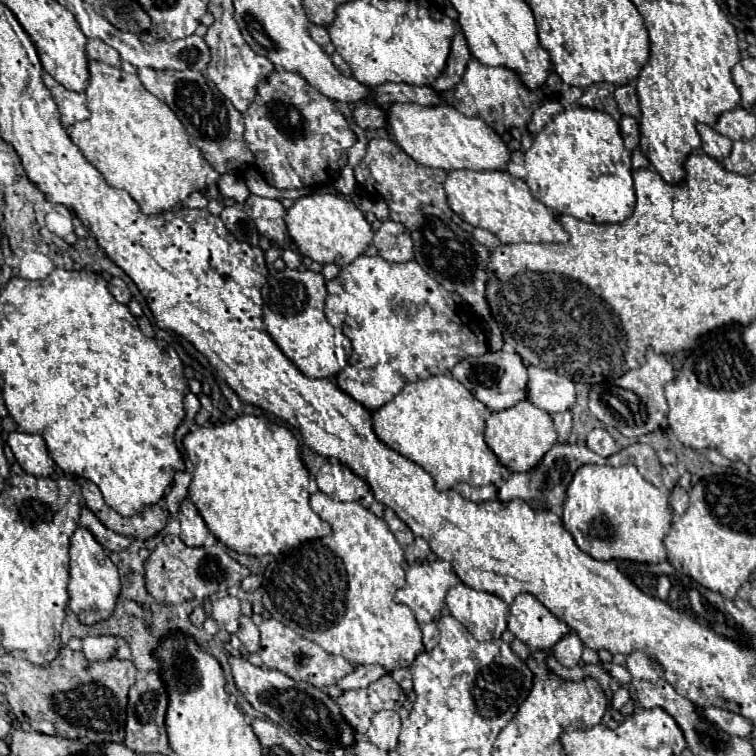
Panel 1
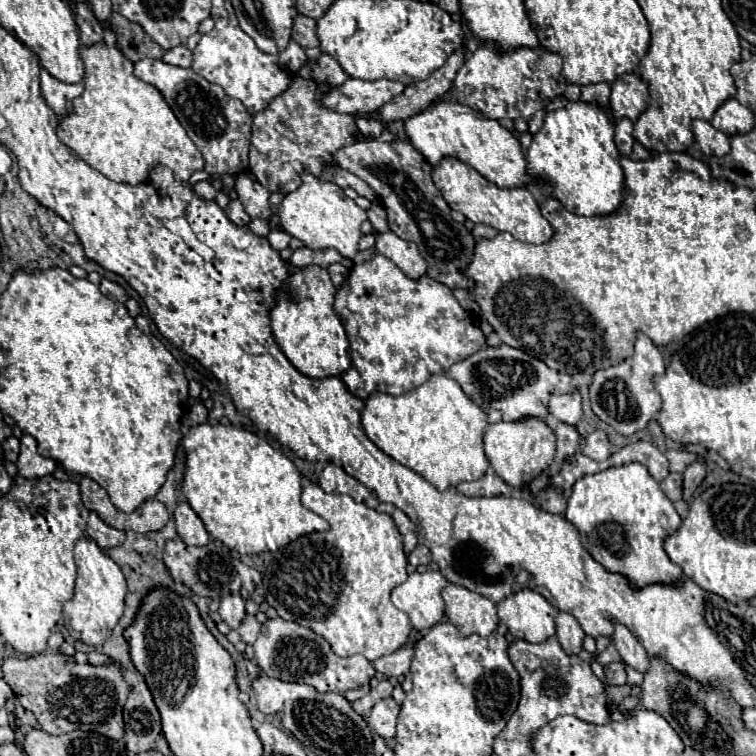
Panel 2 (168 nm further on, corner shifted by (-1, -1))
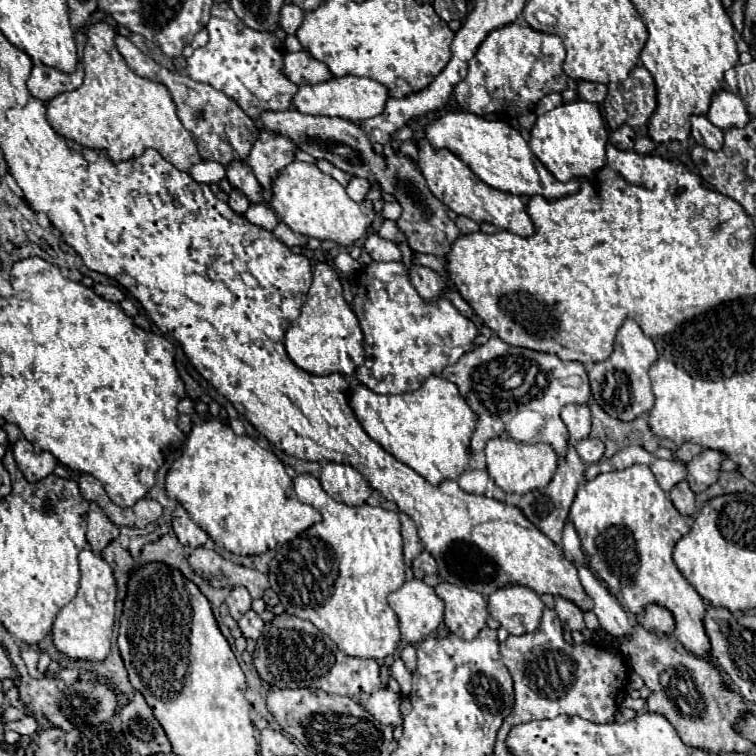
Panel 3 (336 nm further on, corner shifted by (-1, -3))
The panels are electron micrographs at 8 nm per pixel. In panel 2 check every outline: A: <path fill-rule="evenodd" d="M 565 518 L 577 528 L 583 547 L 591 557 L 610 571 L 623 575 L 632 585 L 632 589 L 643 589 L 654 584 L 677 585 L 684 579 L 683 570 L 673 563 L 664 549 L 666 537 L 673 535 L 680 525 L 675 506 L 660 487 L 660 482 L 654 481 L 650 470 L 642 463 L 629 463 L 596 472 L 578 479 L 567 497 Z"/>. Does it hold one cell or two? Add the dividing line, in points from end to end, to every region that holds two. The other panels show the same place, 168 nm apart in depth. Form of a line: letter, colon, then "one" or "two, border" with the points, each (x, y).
A: one

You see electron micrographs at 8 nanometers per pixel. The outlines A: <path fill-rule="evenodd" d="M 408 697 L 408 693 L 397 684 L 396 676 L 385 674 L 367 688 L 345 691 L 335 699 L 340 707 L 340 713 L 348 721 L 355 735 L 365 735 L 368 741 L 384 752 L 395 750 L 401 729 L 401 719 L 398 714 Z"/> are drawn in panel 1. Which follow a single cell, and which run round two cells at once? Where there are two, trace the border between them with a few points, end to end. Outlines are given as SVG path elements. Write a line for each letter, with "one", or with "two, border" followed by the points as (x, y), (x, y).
A: two, border (397, 713), (392, 709), (378, 711), (370, 719), (365, 734)

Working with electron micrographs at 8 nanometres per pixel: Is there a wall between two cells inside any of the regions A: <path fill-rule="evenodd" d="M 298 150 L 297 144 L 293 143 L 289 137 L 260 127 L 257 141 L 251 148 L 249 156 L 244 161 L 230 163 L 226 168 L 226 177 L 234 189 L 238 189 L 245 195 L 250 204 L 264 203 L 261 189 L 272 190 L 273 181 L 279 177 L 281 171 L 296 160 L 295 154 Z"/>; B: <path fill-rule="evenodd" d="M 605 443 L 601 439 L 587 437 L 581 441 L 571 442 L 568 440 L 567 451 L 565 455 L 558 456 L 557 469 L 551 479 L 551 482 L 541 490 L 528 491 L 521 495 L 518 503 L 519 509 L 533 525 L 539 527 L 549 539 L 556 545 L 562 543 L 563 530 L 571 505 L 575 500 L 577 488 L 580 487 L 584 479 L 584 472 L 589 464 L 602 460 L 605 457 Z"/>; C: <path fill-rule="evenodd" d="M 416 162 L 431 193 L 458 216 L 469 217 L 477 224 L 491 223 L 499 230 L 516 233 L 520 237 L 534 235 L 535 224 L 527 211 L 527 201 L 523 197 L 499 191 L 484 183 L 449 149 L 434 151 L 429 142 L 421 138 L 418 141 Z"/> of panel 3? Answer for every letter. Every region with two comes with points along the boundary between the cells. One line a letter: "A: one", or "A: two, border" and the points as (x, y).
A: two, border (246, 160), (246, 164), (262, 187)
B: two, border (574, 442), (573, 445), (576, 453), (588, 464)
C: one

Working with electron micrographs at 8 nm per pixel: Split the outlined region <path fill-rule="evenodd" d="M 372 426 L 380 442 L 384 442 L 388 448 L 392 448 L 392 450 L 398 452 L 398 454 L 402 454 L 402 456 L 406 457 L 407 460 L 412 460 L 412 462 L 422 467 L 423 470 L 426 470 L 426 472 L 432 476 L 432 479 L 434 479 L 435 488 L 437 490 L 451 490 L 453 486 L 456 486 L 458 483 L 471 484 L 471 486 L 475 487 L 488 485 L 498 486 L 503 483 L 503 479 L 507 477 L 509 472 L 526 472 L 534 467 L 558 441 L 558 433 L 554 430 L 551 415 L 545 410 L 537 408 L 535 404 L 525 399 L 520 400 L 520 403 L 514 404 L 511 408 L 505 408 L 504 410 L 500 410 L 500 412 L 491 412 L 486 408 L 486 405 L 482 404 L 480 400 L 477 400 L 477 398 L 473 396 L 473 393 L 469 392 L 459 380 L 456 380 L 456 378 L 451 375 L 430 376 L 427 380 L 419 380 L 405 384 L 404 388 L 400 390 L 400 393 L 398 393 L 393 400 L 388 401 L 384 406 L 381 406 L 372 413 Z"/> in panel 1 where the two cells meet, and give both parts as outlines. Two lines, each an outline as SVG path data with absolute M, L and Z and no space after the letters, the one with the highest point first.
M438 375L405 384L393 400L372 413L372 426L380 442L426 470L434 479L437 490L451 490L458 483L475 487L498 486L510 471L501 464L485 442L486 419L490 413L486 405L477 400L459 380L451 375Z
M527 399L511 408L491 412L486 419L485 442L501 464L510 472L526 472L542 460L558 441L551 415Z

